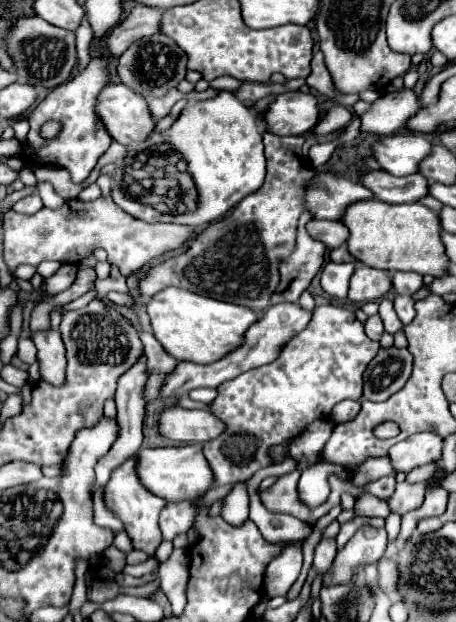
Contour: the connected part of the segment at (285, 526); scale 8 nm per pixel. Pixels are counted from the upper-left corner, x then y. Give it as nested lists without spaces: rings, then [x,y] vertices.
[[[286,459],[284,463],[272,464],[266,468],[257,471],[254,476],[247,481],[248,494],[250,497],[249,519],[252,519],[264,539],[268,543],[284,543],[284,541],[296,541],[296,539],[306,539],[312,529],[302,523],[300,519],[292,515],[274,515],[268,513],[266,507],[262,507],[262,501],[259,496],[259,485],[261,481],[268,476],[280,477],[284,473],[294,471],[298,465],[296,459]]]

